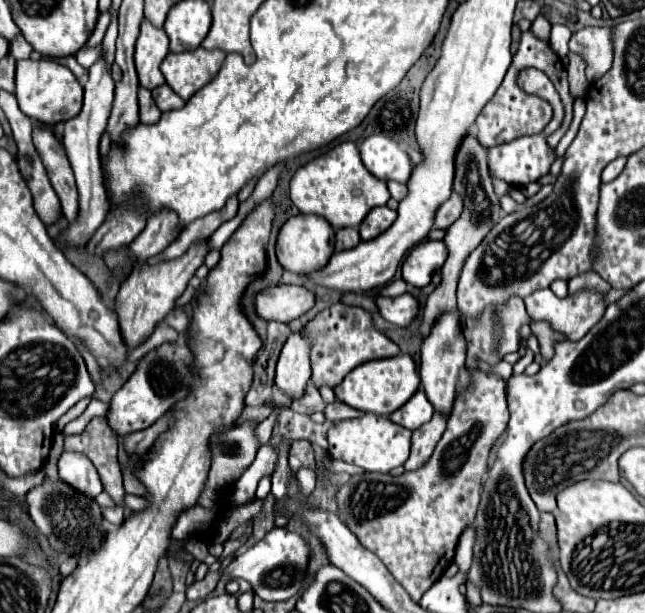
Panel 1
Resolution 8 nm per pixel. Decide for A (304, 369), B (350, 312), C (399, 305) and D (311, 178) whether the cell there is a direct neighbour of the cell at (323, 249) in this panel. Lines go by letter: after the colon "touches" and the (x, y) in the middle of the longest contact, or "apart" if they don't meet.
A: apart
B: apart
C: apart
D: touches (322, 217)

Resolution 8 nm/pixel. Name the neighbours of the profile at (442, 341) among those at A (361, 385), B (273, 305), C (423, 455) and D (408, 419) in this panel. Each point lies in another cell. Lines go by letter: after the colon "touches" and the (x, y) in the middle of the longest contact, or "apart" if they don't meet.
A: touches (419, 376)
B: apart
C: touches (439, 413)
D: touches (427, 398)

